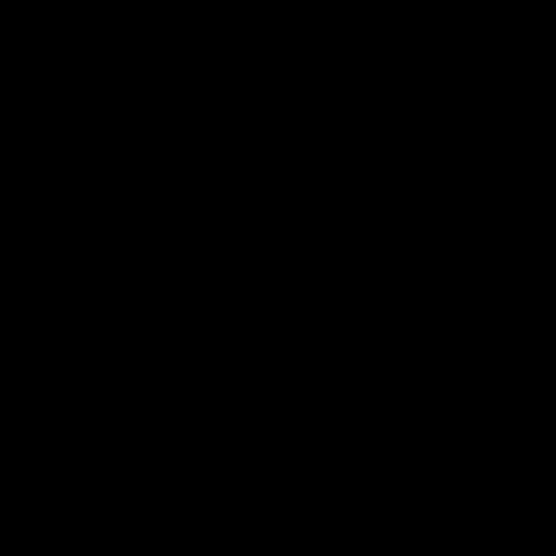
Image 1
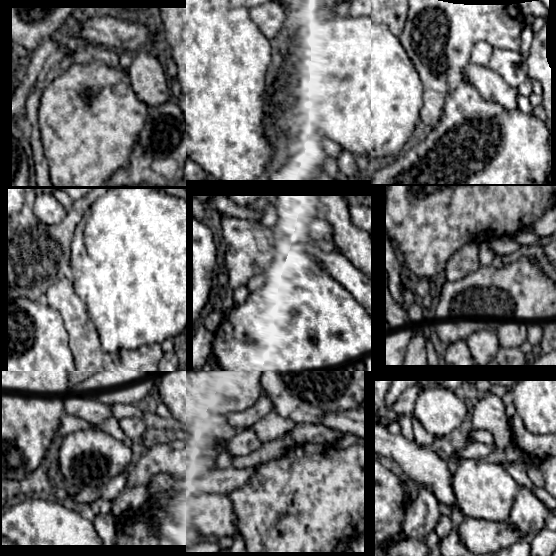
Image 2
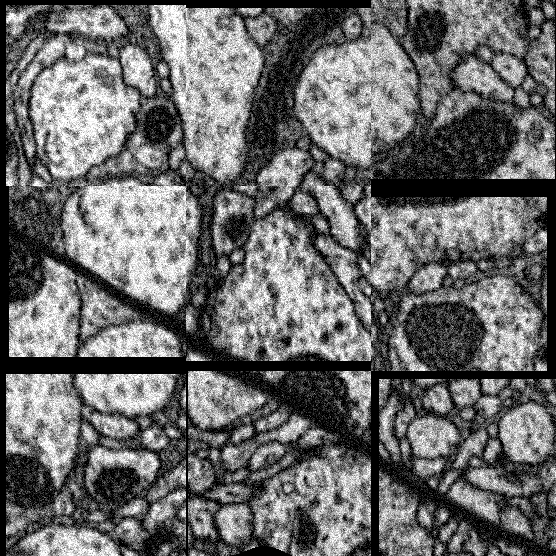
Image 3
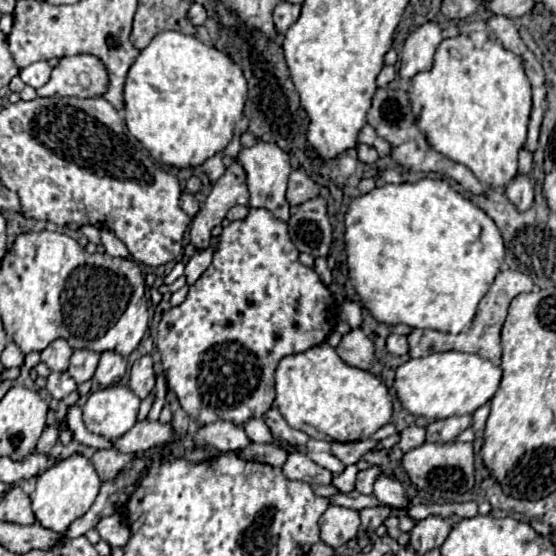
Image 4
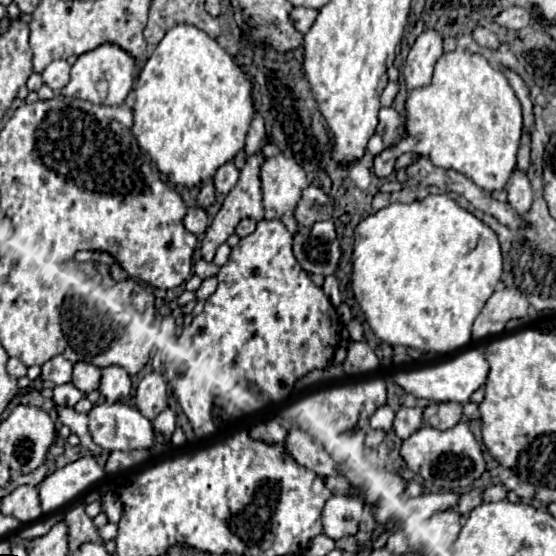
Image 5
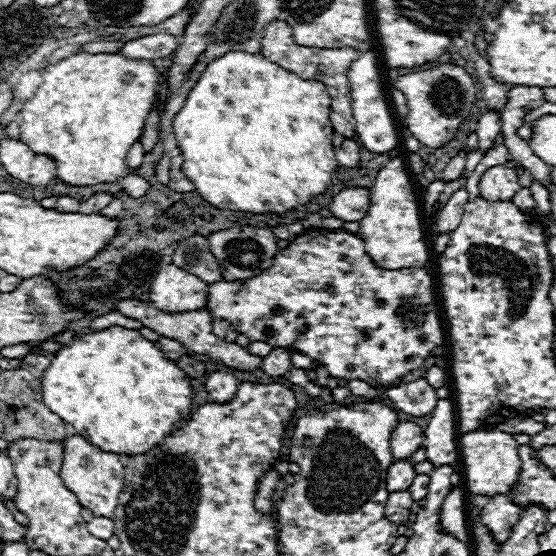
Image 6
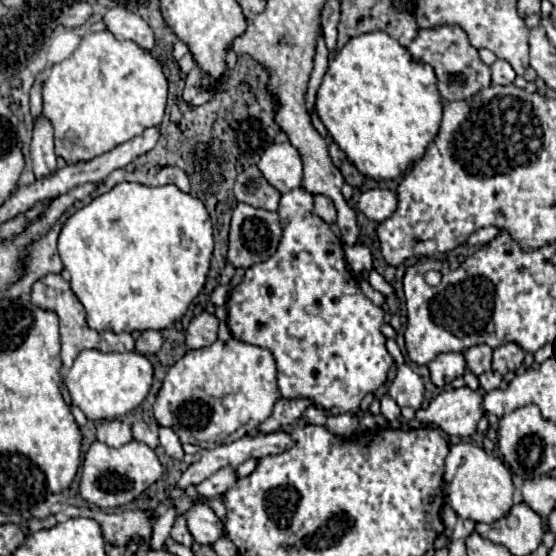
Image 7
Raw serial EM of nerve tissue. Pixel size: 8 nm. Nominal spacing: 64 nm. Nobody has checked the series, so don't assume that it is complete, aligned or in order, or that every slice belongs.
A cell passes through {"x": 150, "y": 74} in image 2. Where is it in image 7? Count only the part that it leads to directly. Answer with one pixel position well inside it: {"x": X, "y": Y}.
{"x": 124, "y": 25}

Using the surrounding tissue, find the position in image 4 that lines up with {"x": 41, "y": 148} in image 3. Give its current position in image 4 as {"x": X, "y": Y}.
{"x": 521, "y": 150}

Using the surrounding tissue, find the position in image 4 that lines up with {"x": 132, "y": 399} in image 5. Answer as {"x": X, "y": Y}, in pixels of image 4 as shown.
{"x": 125, "y": 380}

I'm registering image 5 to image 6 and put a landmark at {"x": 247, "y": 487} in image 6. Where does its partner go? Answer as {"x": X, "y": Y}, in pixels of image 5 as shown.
{"x": 96, "y": 239}

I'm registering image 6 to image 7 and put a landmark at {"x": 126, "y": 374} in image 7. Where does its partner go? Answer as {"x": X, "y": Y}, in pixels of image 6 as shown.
{"x": 376, "y": 120}

